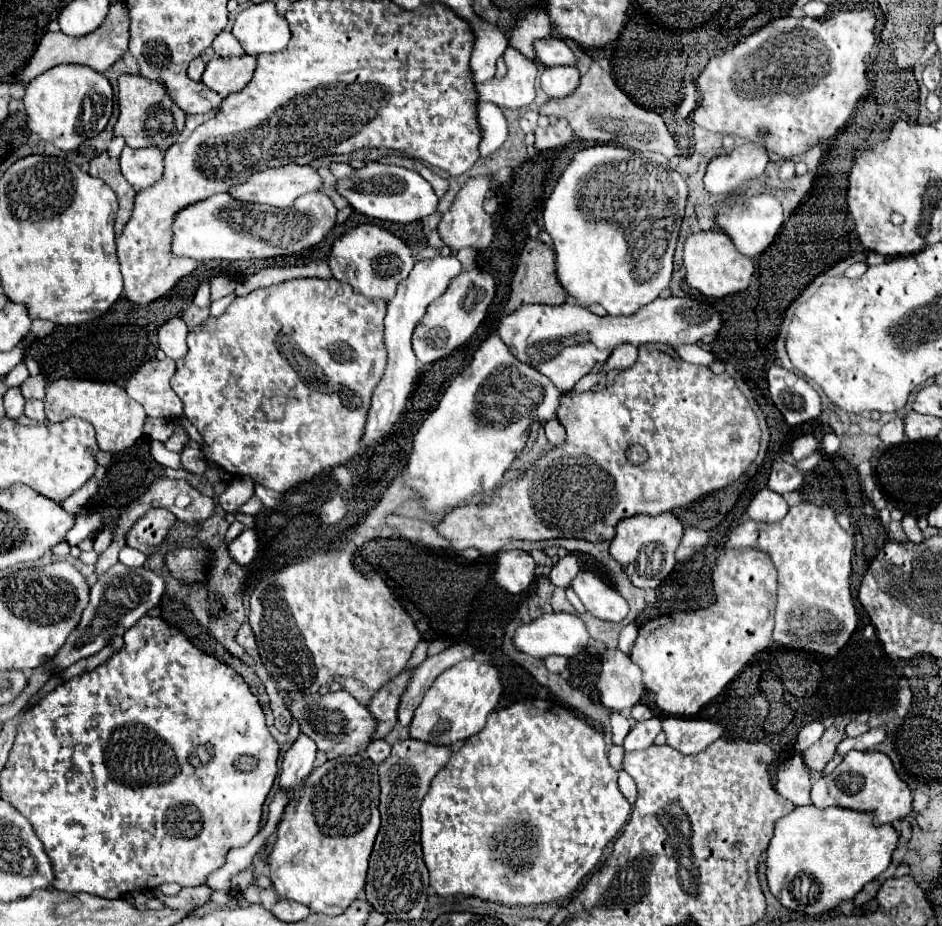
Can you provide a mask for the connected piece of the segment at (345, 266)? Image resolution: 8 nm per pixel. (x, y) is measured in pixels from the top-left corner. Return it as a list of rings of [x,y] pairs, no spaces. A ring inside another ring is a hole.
[[[364,223],[346,231],[338,241],[334,241],[326,263],[332,271],[332,277],[338,281],[346,281],[354,289],[354,293],[368,299],[390,301],[396,293],[398,283],[408,277],[414,265],[414,255],[400,237],[378,225]]]

